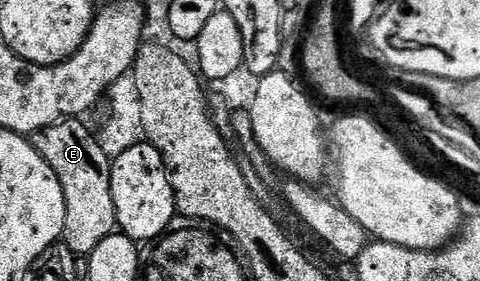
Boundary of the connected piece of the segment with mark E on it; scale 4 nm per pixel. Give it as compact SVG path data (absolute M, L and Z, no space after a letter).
M67 119L33 134L34 150L52 167L64 191L64 231L61 240L71 249L74 257L89 257L104 239L116 232L118 216L116 203L112 203L110 166L112 157L102 149L101 140L90 134L82 119Z

